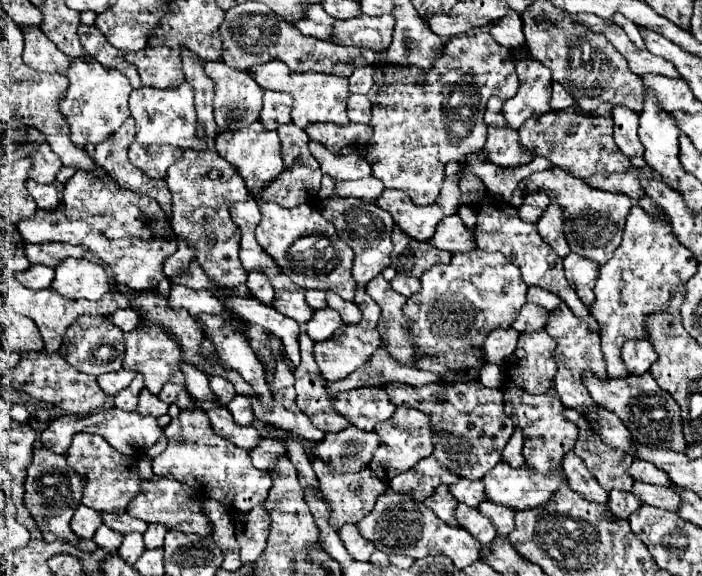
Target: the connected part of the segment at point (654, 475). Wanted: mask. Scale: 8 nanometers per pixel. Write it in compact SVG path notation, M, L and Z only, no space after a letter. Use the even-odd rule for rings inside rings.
M634 457L632 465L628 469L628 475L634 481L642 481L642 483L652 483L652 485L660 485L660 487L668 487L670 485L670 479L668 479L668 475L664 475L664 471L660 471L652 463L636 459L636 457Z

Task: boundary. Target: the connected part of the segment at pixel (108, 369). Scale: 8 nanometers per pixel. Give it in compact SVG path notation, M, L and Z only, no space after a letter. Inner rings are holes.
M82 315L72 327L68 327L68 331L64 335L64 343L58 353L64 355L64 359L68 359L68 363L82 373L88 373L94 377L102 375L102 373L112 373L112 371L122 369L124 333L110 321L110 317Z

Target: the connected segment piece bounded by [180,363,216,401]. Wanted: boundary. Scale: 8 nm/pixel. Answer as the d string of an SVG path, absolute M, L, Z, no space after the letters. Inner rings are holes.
M182 363L180 371L184 373L188 393L190 393L194 399L200 399L200 401L212 399L212 401L216 401L216 397L212 395L210 387L208 387L208 375L206 375L206 373L202 373L200 369L196 369L196 367L188 365L188 363Z

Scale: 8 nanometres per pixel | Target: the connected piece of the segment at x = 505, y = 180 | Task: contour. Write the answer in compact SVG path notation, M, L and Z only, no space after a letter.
M468 155L466 161L470 163L472 171L484 181L484 185L488 187L488 191L493 195L498 195L498 197L504 197L503 201L506 203L512 199L514 189L518 187L518 183L524 177L532 175L534 171L544 171L544 169L550 167L548 159L542 159L542 157L536 157L528 165L520 165L520 167L514 167L514 169L500 169L498 165L492 167L492 163L478 161L476 155Z

